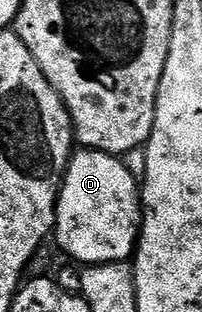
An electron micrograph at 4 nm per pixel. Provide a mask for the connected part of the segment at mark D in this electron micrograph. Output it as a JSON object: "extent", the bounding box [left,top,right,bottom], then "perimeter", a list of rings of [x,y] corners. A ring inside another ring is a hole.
{"extent":[53,149,142,266],"perimeter":[[[79,149],[66,165],[62,188],[58,191],[58,216],[54,220],[53,233],[67,254],[67,259],[86,266],[99,266],[109,262],[125,262],[133,255],[138,244],[138,232],[142,228],[142,195],[140,182],[125,166],[121,157],[99,150]]]}

